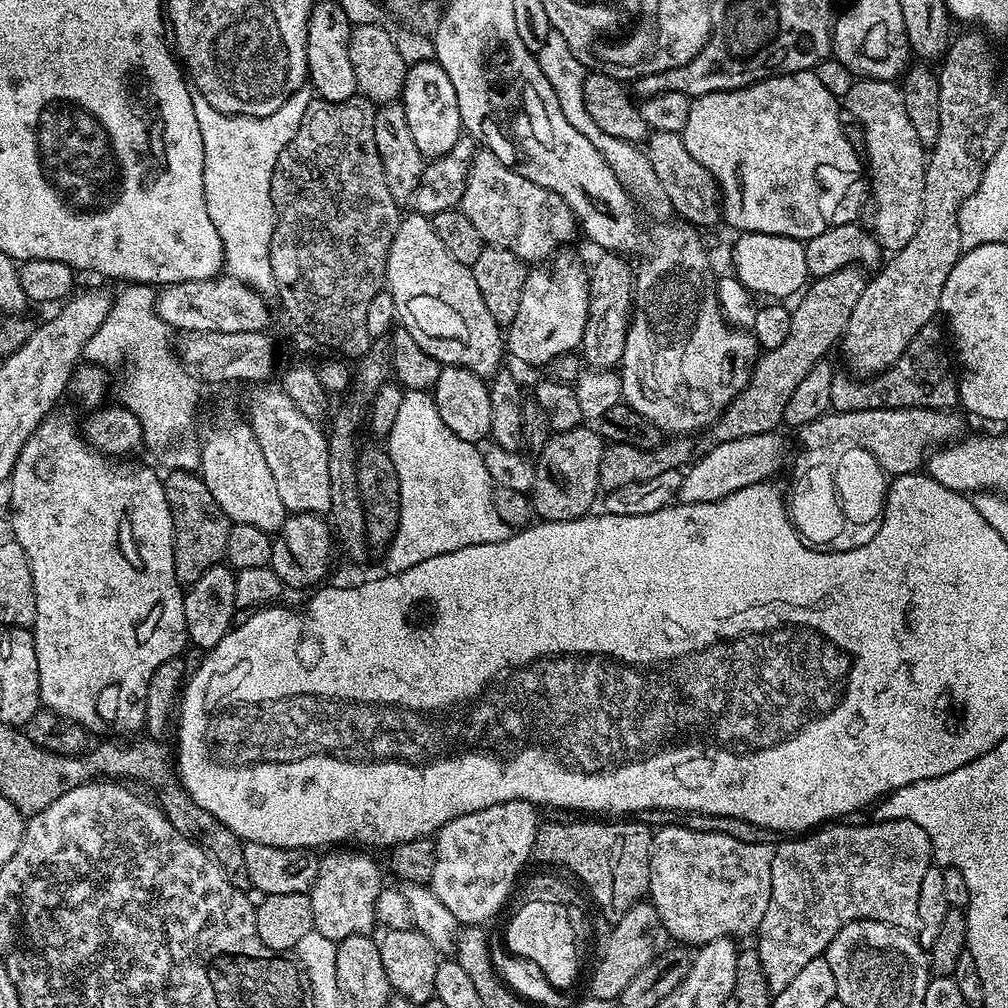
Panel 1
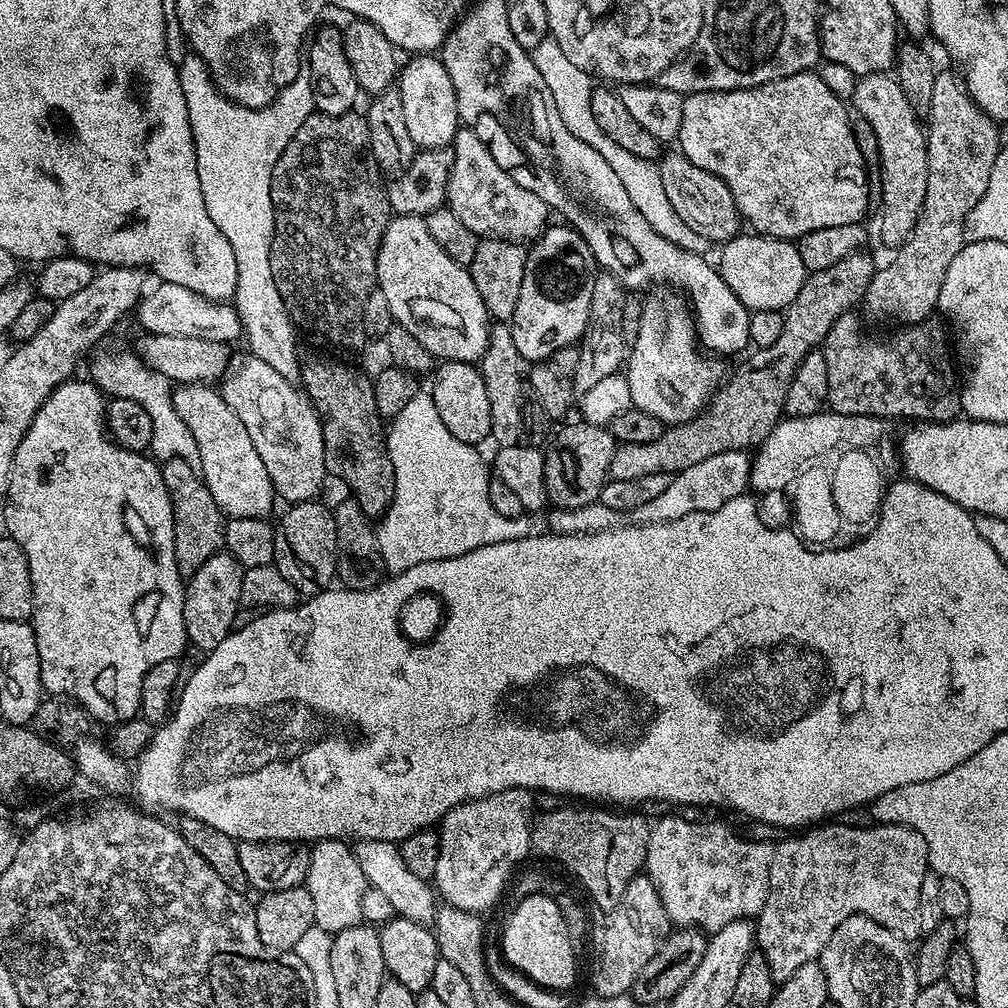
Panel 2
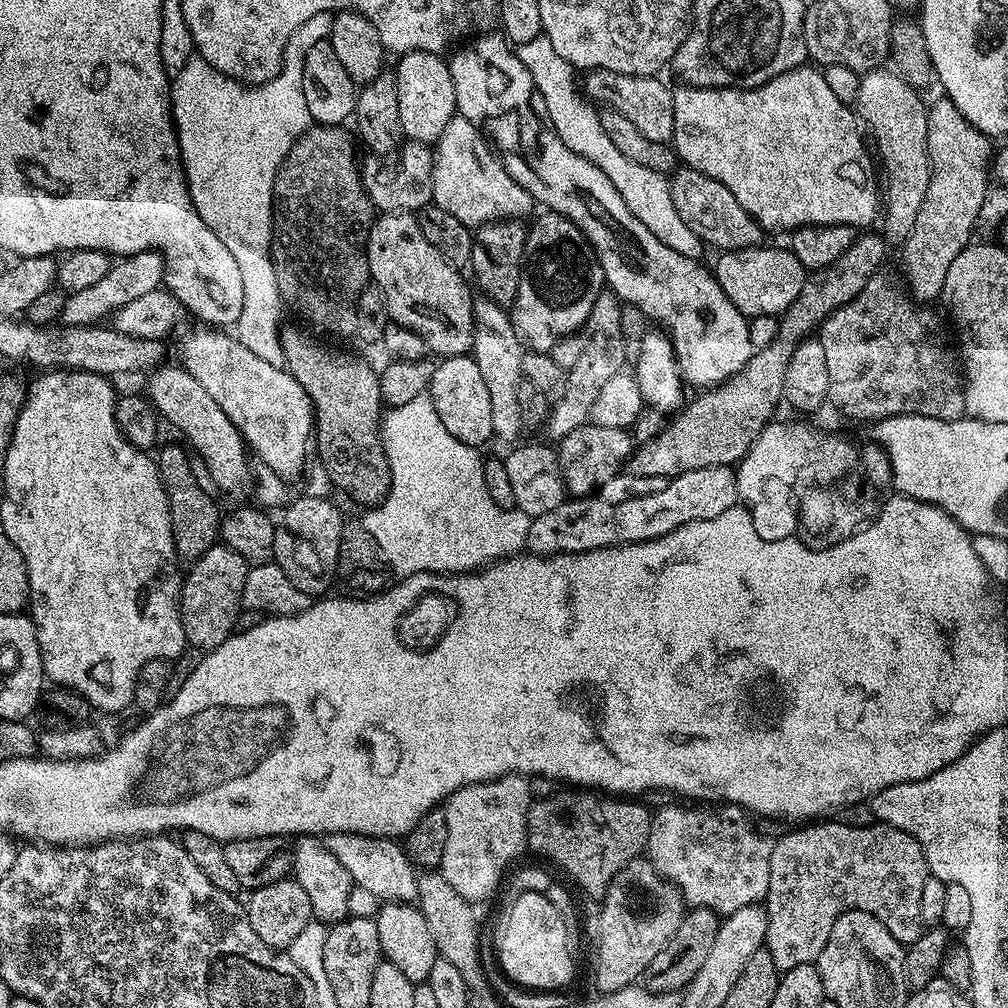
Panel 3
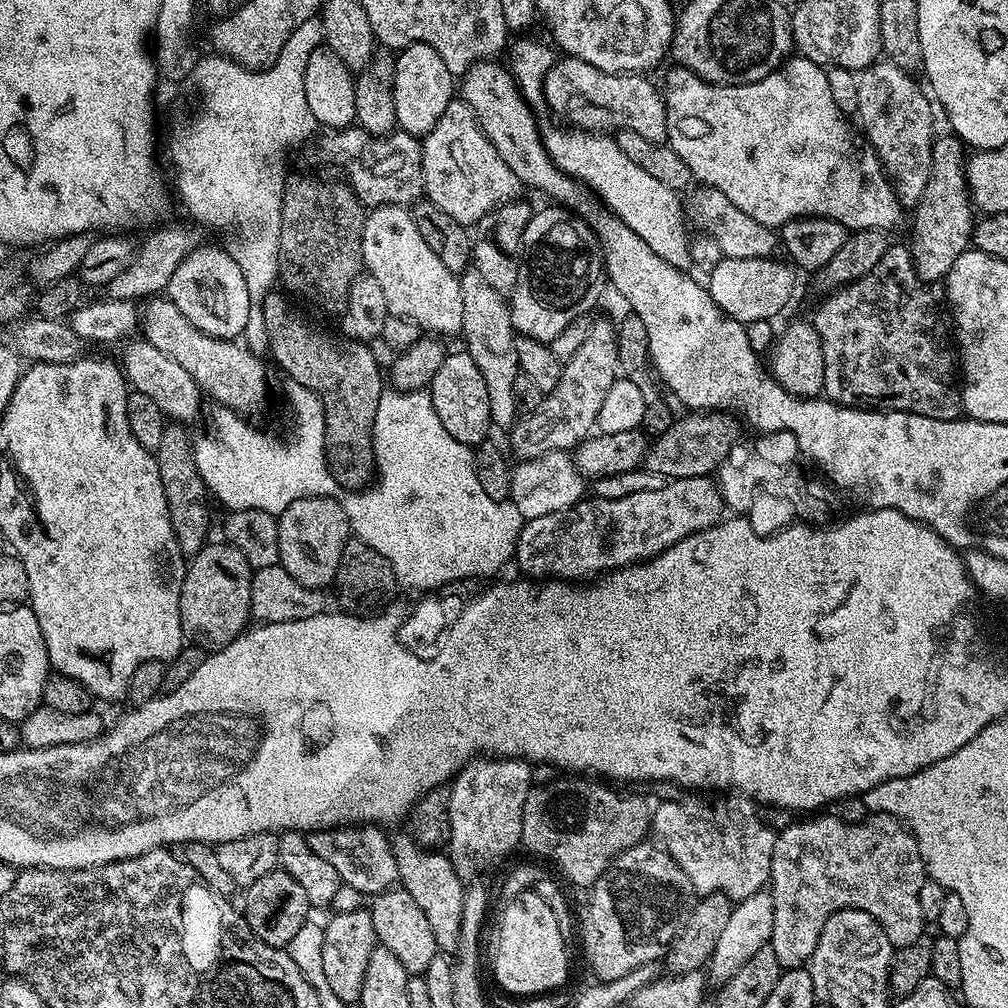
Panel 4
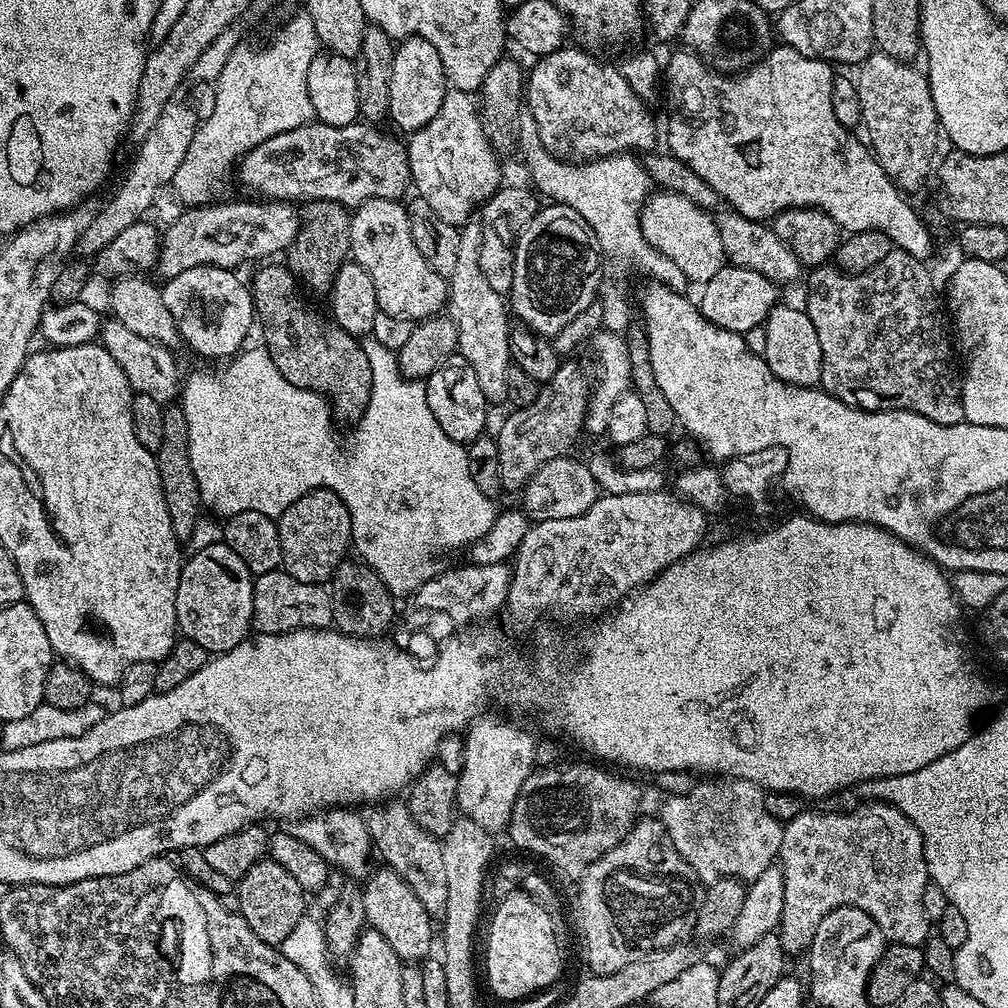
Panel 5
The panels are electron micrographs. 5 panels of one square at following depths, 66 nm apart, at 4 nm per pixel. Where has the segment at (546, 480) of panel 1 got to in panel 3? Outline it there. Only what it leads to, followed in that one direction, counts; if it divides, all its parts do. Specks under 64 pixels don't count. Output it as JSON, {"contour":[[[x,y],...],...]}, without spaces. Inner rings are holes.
{"contour":[[[587,422],[571,430],[558,440],[560,473],[564,479],[564,490],[569,497],[579,498],[593,495],[610,478],[614,478],[632,457],[634,439],[627,428],[598,426]]]}

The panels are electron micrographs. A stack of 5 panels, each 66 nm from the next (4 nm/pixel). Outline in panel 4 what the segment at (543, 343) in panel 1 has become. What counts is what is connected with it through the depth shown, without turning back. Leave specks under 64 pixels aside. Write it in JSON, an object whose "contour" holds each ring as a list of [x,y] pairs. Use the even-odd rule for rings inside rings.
{"contour":[[[548,206],[533,211],[530,222],[522,234],[522,251],[518,282],[510,293],[510,311],[513,329],[521,336],[529,336],[535,340],[551,342],[561,330],[566,330],[570,322],[580,316],[588,316],[591,308],[600,300],[606,288],[606,269],[604,254],[600,250],[600,242],[595,232],[584,223],[579,215],[573,214],[563,206]]]}

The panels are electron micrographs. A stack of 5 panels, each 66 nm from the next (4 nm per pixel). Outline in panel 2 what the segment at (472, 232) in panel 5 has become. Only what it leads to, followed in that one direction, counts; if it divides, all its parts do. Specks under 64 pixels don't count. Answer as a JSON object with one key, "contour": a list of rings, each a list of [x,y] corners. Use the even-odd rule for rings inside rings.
{"contour":[[[504,322],[491,325],[486,354],[478,362],[482,378],[486,382],[486,394],[490,397],[491,439],[497,445],[521,443],[522,406],[526,399],[526,361],[514,346],[511,327]]]}

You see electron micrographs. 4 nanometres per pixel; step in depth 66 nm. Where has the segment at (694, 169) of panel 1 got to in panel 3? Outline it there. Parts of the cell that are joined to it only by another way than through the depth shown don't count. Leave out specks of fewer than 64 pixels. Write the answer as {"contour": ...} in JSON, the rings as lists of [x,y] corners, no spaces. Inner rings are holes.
{"contour":[[[680,166],[671,173],[668,189],[674,210],[678,210],[680,224],[688,227],[698,239],[705,240],[710,247],[718,248],[721,253],[754,247],[765,239],[765,229],[750,213],[742,210],[742,206],[738,206],[738,198],[734,198],[734,194],[730,194],[722,182],[693,168]]]}

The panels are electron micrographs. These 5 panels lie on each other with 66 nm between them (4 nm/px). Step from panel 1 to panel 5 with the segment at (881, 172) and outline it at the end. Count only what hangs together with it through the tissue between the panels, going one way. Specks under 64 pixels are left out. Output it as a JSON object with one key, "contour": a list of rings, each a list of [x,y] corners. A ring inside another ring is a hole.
{"contour":[[[879,50],[873,51],[859,65],[854,79],[858,98],[862,98],[862,128],[868,131],[868,140],[871,151],[876,160],[886,170],[888,177],[902,190],[916,188],[928,176],[928,171],[933,171],[936,156],[936,139],[941,139],[942,129],[939,120],[936,119],[934,110],[934,98],[932,97],[932,85],[929,84],[927,75],[920,72],[911,63],[903,60],[895,60]]]}

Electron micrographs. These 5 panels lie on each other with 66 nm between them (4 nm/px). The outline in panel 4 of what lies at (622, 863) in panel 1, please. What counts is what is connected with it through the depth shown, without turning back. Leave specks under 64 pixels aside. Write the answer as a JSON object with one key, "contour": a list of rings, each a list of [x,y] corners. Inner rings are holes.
{"contour":[[[568,778],[572,780],[556,780],[553,784],[544,784],[539,788],[539,786],[533,787],[529,791],[528,797],[526,798],[526,806],[522,806],[522,834],[520,835],[521,845],[526,849],[529,848],[536,856],[545,856],[548,860],[553,860],[554,863],[560,867],[560,872],[568,880],[573,880],[576,884],[585,884],[585,886],[591,886],[595,884],[598,877],[605,872],[607,868],[610,867],[613,860],[617,856],[620,856],[625,852],[630,846],[641,843],[645,839],[644,835],[649,835],[650,832],[650,804],[643,795],[635,794],[636,796],[631,796],[628,792],[615,792],[612,787],[607,783],[601,782],[596,778]]]}

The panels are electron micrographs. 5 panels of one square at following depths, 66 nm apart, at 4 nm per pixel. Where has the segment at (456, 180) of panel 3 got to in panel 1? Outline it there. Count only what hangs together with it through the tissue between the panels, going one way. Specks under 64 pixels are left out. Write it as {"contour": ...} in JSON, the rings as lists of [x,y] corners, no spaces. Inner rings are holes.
{"contour":[[[487,150],[477,151],[472,157],[472,169],[468,172],[466,190],[458,207],[466,214],[466,218],[470,218],[470,223],[478,229],[478,234],[482,234],[485,245],[510,250],[519,260],[525,262],[547,261],[557,249],[568,246],[568,243],[578,236],[576,216],[561,196],[538,186],[538,182],[530,182],[530,178],[522,178],[522,174],[498,162],[496,155]]]}

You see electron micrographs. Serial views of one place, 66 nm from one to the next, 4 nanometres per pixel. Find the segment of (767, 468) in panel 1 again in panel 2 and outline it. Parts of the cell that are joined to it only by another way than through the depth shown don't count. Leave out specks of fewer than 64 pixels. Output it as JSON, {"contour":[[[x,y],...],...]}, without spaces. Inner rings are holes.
{"contour":[[[745,449],[726,450],[722,454],[714,454],[714,458],[702,458],[698,466],[675,473],[670,486],[666,486],[666,494],[658,494],[658,498],[646,502],[646,506],[638,506],[635,519],[641,524],[653,524],[695,512],[718,510],[718,506],[730,502],[730,498],[738,498],[749,491],[752,462],[753,457]]]}

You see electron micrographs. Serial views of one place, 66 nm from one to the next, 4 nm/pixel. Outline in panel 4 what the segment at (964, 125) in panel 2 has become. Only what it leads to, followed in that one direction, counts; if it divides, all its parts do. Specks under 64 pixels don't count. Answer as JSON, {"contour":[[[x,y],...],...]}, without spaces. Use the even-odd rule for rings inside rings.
{"contour":[[[947,134],[937,135],[932,141],[932,169],[930,178],[926,182],[926,190],[922,190],[922,198],[914,206],[916,212],[912,216],[912,261],[916,267],[916,273],[926,282],[932,280],[943,281],[948,271],[958,262],[963,252],[969,251],[972,243],[972,230],[974,227],[974,205],[971,196],[968,195],[968,173],[966,171],[966,148],[959,136]]]}

